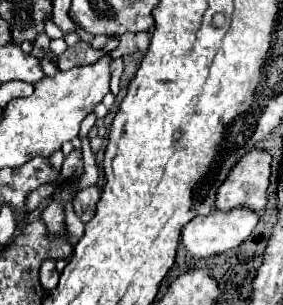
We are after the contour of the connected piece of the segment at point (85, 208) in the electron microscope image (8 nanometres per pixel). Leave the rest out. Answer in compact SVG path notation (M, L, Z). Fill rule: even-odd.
M96 186L78 190L78 192L74 194L74 200L72 200L72 206L74 206L76 216L78 216L82 222L88 222L88 220L94 216L94 210L96 210L96 202L98 202L98 200L100 200L100 190L98 190Z

